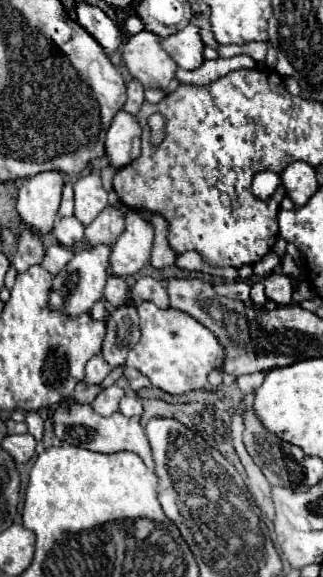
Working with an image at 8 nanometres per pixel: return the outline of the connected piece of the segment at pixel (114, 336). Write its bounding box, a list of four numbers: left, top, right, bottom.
[102,305,138,367]

